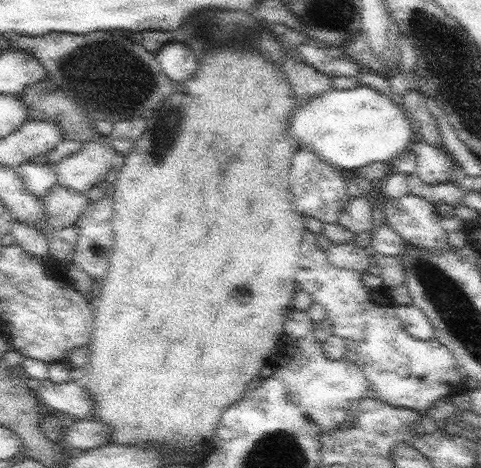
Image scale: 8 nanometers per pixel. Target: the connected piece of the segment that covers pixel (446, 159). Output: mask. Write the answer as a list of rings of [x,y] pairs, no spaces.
[[[416,140],[412,150],[417,155],[416,173],[428,185],[438,185],[451,181],[453,157],[446,148]]]

